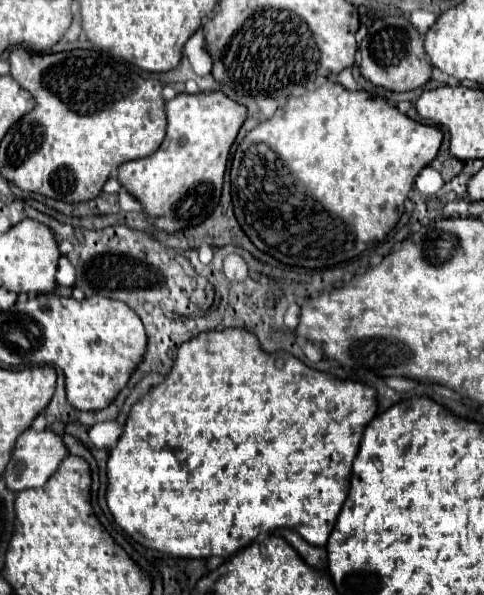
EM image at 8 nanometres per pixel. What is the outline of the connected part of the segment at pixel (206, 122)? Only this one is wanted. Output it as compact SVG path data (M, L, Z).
M184 92L172 98L170 102L166 102L166 116L168 116L168 130L160 148L152 156L122 164L118 168L118 182L142 204L144 214L152 218L152 226L156 230L174 234L202 224L218 206L228 152L246 118L246 108L242 104L236 104L222 92L208 92L208 94Z

